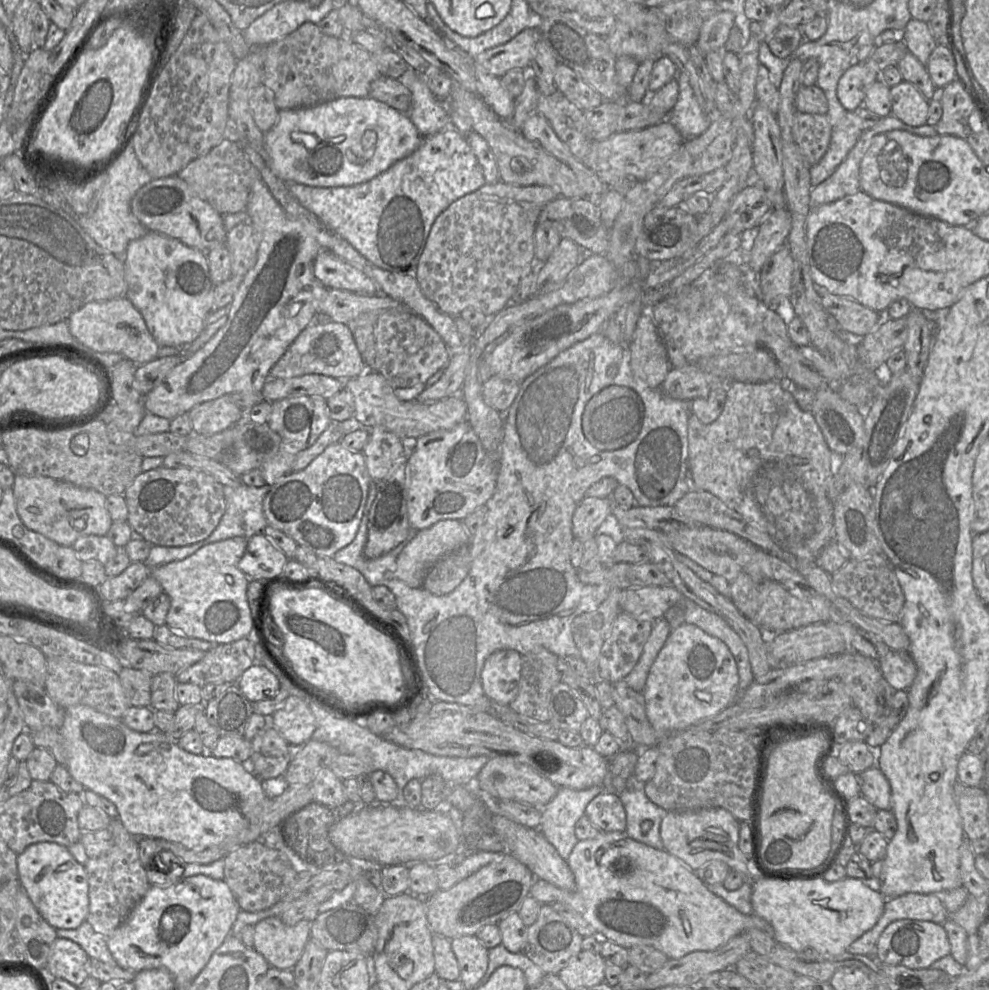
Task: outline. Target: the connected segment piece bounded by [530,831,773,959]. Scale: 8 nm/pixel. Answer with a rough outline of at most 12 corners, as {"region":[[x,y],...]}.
{"region":[[624,831],[579,840],[542,905],[668,959],[773,929]]}

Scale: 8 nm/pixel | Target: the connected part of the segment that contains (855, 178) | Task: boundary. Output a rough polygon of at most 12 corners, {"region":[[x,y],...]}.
{"region":[[893,115],[862,132],[826,180],[811,189],[812,209],[858,193],[860,163],[876,135],[892,130],[926,137],[935,126],[913,127]]}

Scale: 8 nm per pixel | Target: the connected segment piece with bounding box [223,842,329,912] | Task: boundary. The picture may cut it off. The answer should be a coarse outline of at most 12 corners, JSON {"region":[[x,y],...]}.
{"region":[[251,842],[224,858],[224,882],[240,909],[281,901],[298,873],[329,867]]}

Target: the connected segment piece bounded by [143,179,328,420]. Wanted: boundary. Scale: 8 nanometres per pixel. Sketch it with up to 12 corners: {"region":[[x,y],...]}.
{"region":[[261,179],[257,261],[225,324],[148,394],[171,420],[239,394],[241,420],[318,313],[323,251]]}

